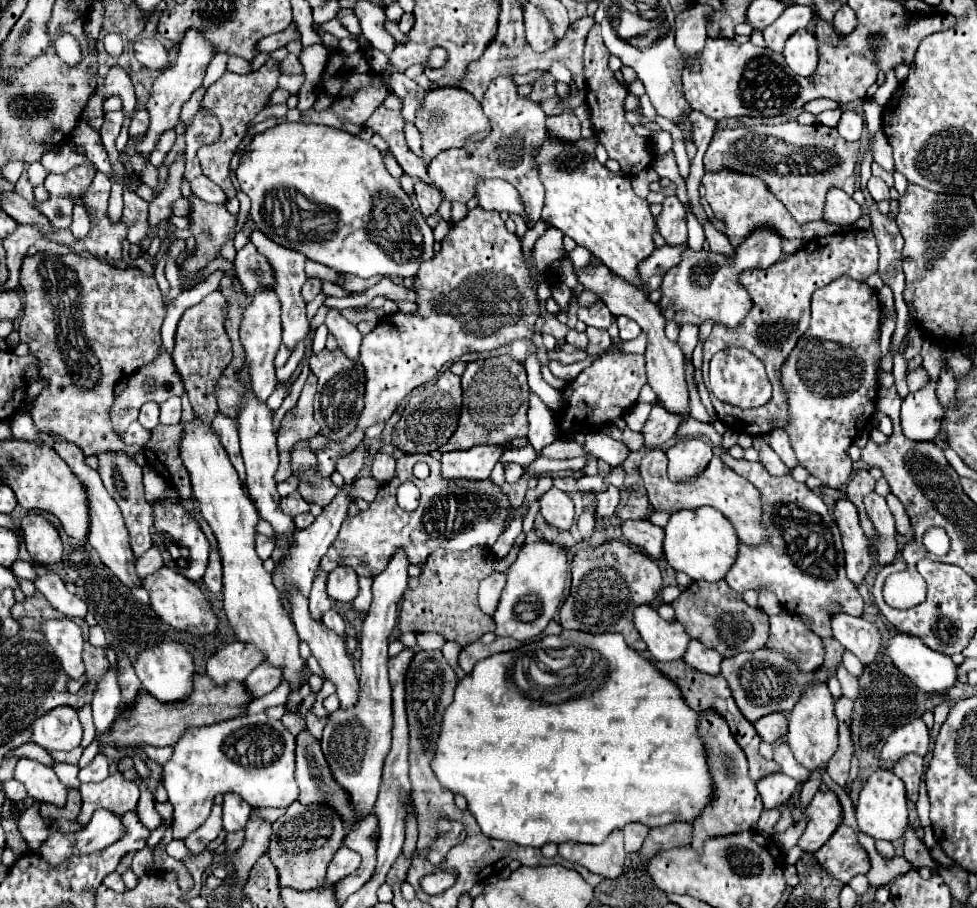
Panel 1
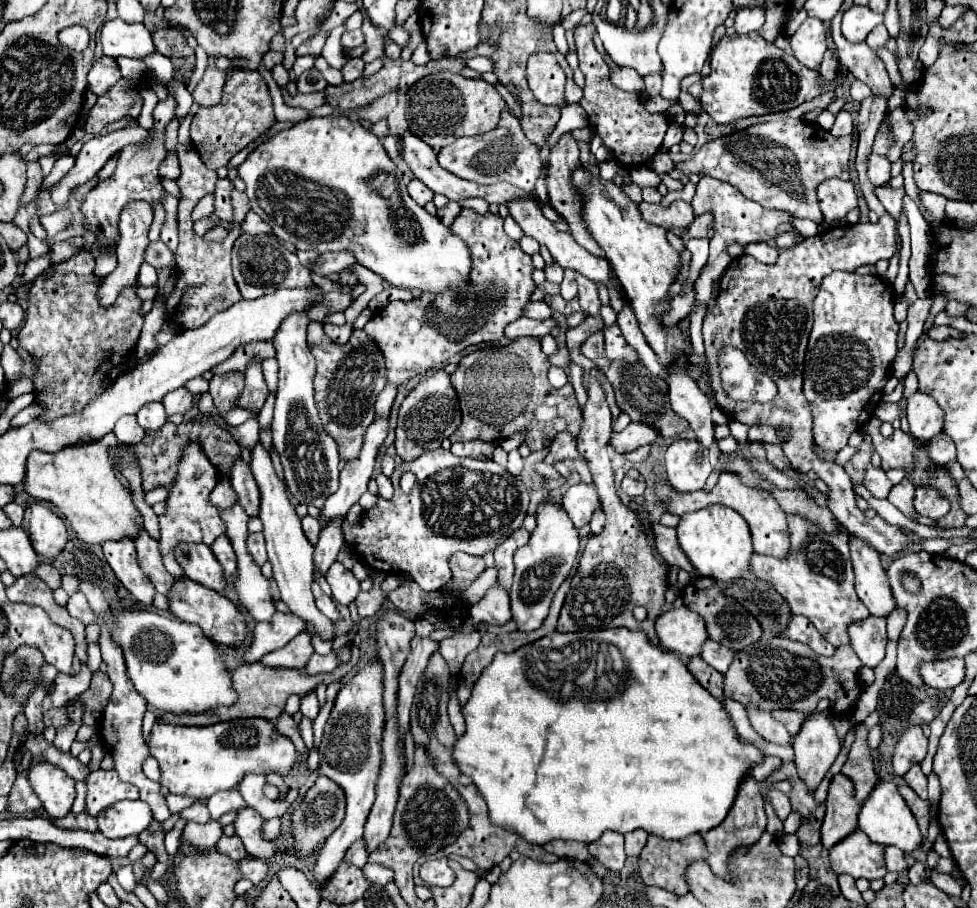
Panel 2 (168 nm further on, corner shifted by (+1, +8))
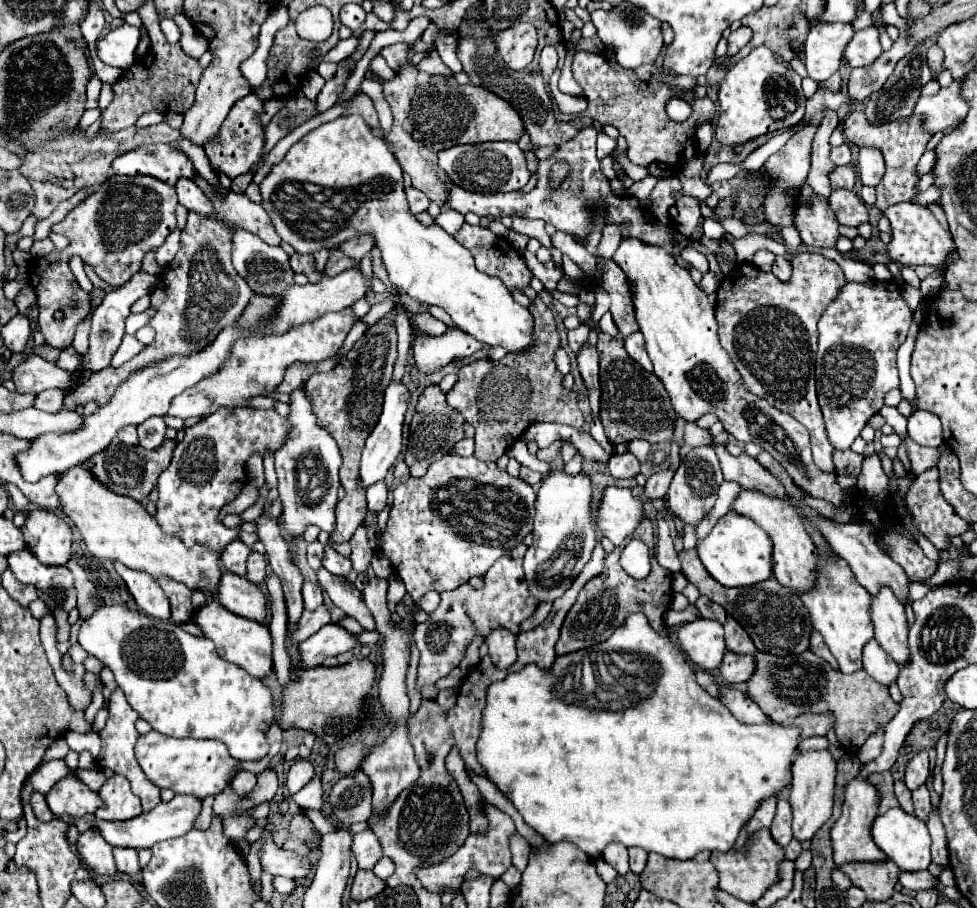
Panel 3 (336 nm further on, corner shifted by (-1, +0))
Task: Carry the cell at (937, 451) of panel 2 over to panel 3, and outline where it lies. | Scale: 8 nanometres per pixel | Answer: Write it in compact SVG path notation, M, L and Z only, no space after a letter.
M905 436L905 450L907 450L907 456L911 460L911 472L917 476L921 474L923 470L935 466L937 458L939 458L939 448L925 448L925 446L919 446L915 444L909 436Z

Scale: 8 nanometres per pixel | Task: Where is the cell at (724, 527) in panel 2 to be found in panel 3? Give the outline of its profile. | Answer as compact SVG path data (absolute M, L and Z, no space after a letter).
M733 510L719 518L711 534L703 542L699 542L697 552L707 572L723 586L751 586L773 576L773 542L769 534L751 518Z

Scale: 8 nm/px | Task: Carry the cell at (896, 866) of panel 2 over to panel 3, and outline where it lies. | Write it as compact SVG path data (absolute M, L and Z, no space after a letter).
M927 870L923 872L901 872L899 882L903 884L903 888L913 890L913 892L921 892L921 890L933 890L937 886L937 878L931 876Z

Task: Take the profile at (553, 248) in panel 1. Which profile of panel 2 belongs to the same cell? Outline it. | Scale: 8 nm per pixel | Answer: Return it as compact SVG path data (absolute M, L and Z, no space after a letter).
M463 208L449 230L471 250L471 272L465 294L457 298L449 288L445 292L423 292L411 302L391 302L363 328L385 358L387 384L401 386L437 368L467 346L499 342L505 336L507 324L521 318L537 288L531 278L535 270L531 256L519 248L517 240L511 240L503 232L503 218L499 214L477 214L471 208Z

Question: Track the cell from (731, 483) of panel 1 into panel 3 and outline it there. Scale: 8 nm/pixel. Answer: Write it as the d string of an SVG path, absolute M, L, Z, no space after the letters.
M745 490L739 494L739 498L733 502L731 510L739 510L741 514L747 514L753 522L763 526L763 530L773 540L773 576L779 584L795 590L795 592L807 592L817 584L817 548L811 542L811 536L805 532L805 526L797 514L795 508L787 506L785 502L779 502L777 498L769 498L761 492Z

